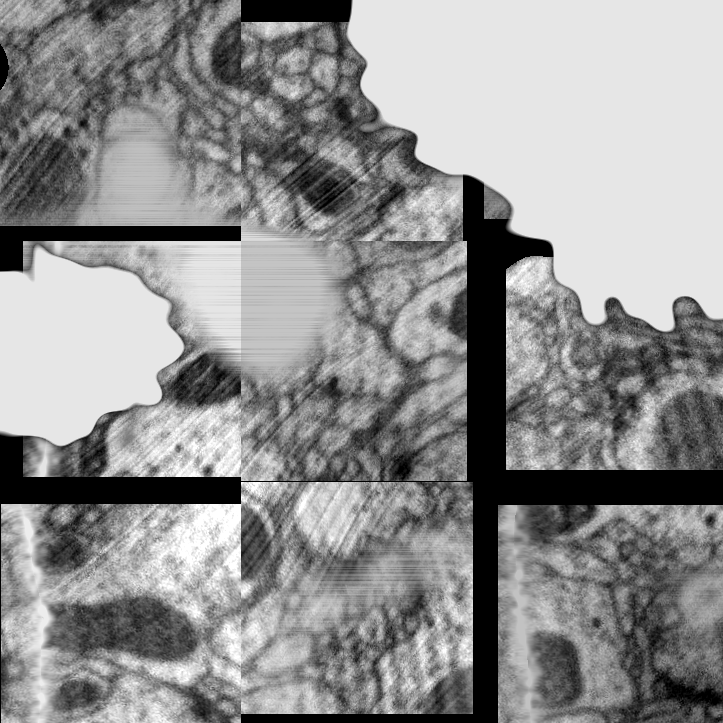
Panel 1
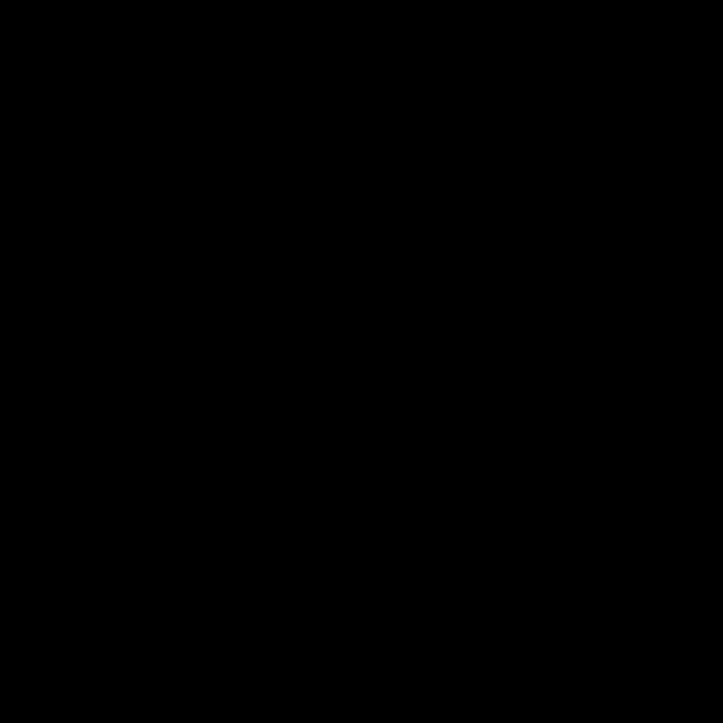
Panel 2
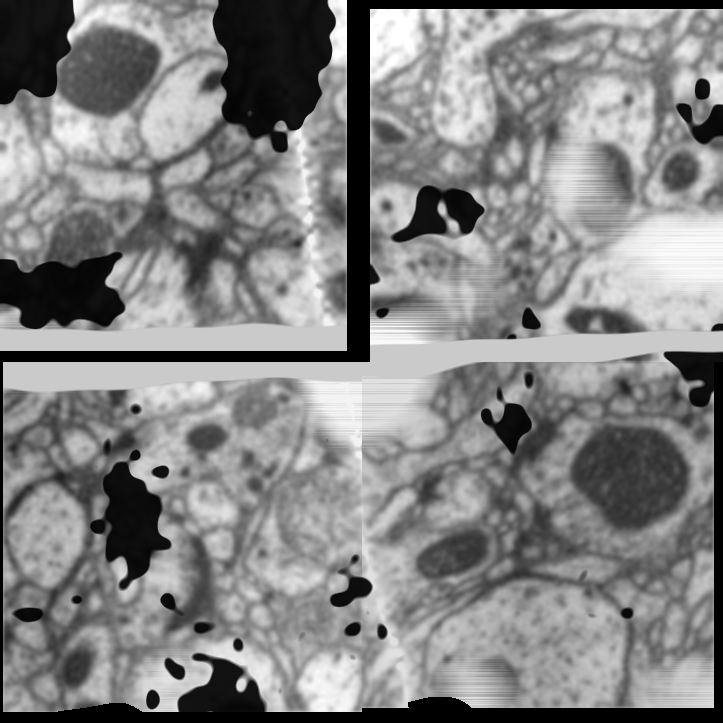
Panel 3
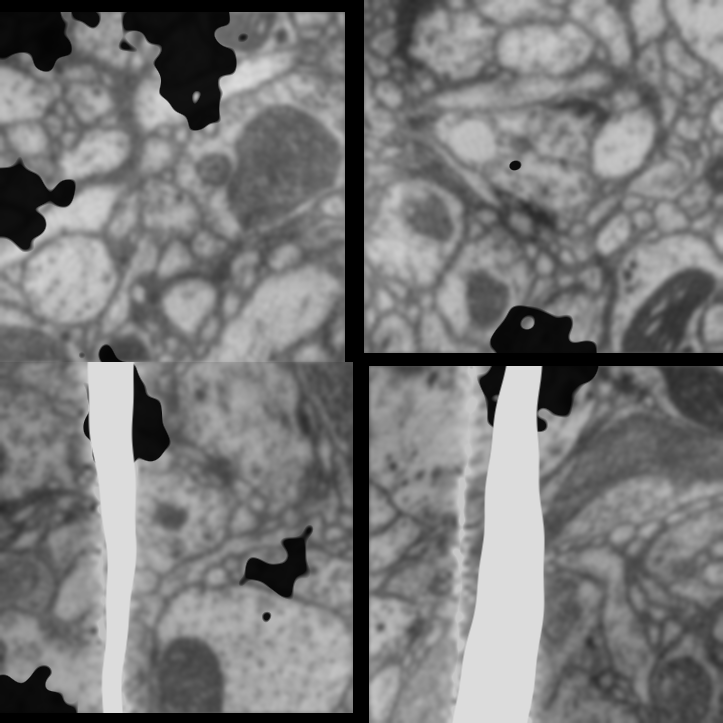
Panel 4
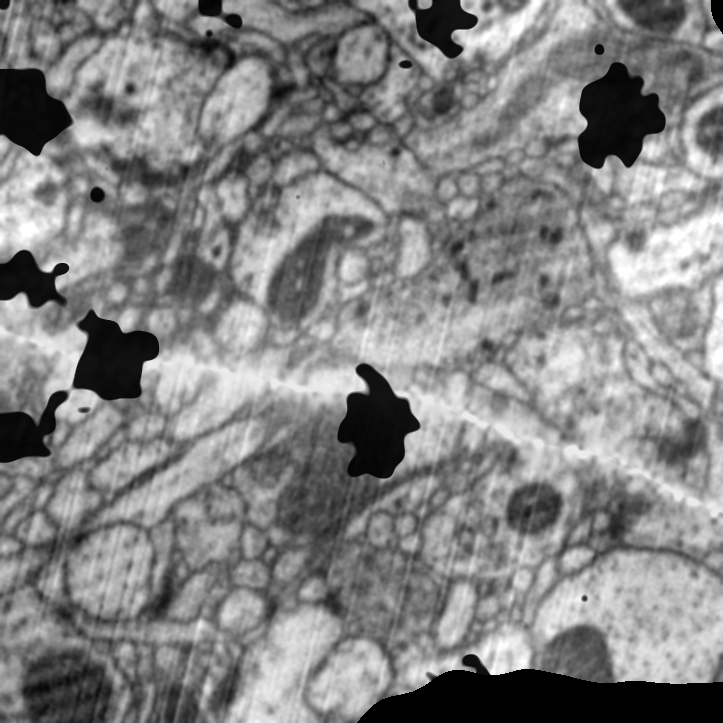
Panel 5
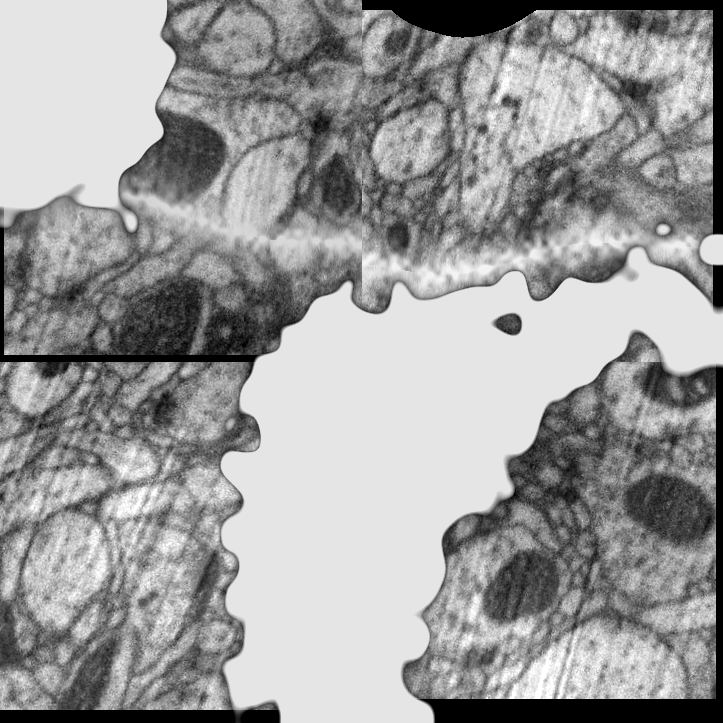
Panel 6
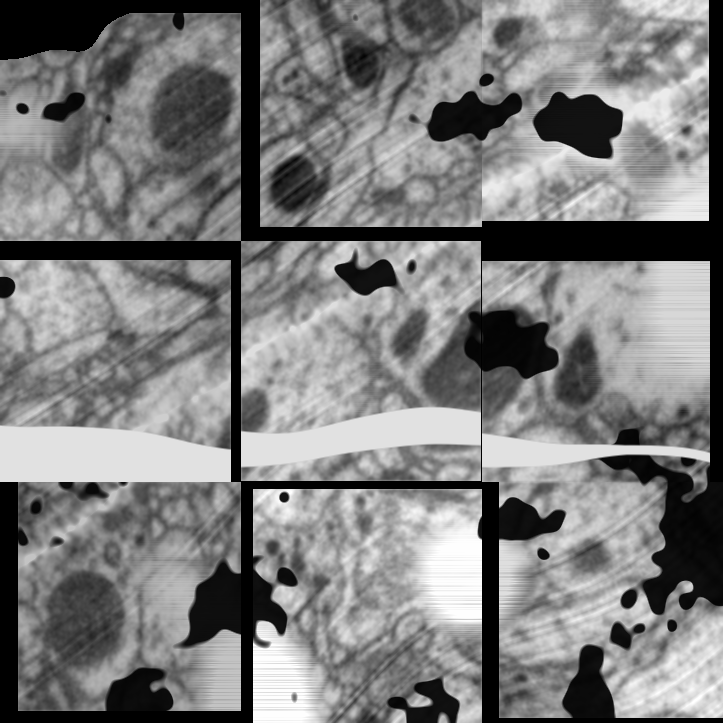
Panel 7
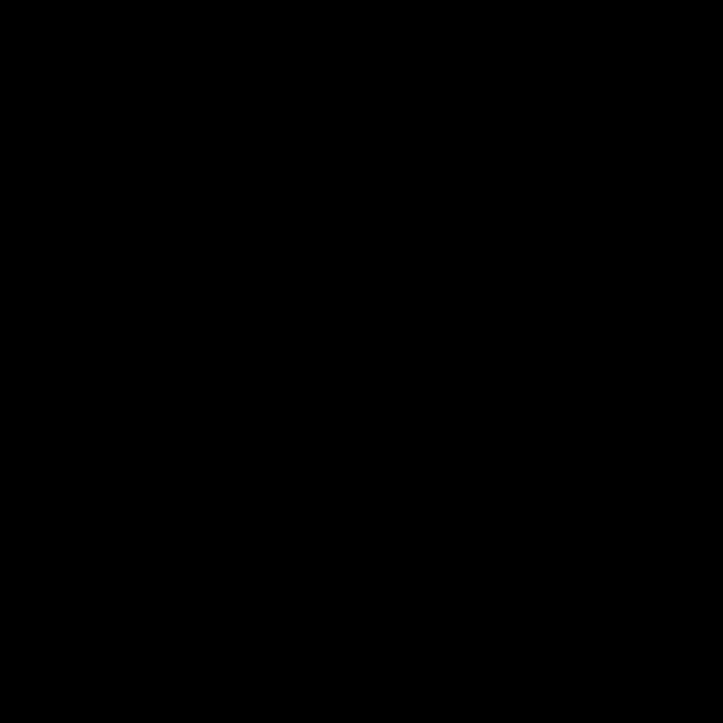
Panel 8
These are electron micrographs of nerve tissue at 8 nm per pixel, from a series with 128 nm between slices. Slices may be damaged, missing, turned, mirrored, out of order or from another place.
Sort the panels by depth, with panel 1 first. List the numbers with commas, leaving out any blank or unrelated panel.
1, 7, 3, 6, 5, 4

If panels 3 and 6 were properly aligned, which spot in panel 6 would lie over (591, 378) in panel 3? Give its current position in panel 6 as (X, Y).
(646, 427)

